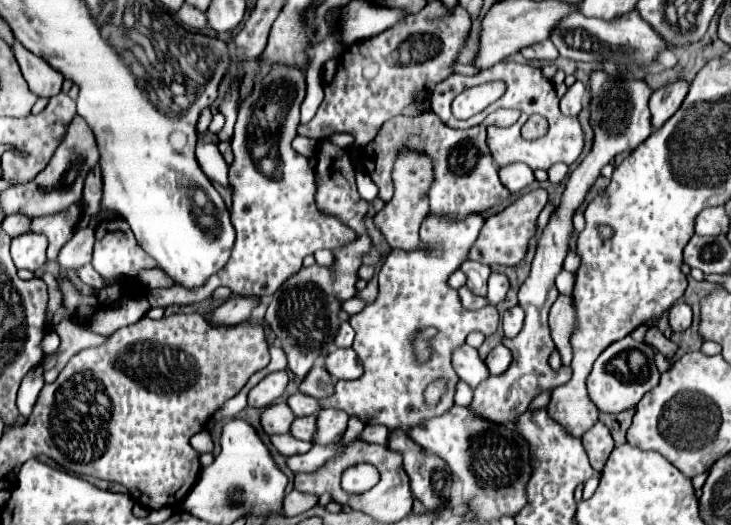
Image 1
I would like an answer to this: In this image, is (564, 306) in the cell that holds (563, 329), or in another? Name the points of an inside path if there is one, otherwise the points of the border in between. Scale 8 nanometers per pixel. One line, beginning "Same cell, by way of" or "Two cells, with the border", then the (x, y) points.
Same cell, by way of (561, 318)

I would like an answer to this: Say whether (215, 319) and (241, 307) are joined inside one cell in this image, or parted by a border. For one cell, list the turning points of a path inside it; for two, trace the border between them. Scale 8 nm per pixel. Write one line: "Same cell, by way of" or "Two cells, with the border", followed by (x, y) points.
Same cell, by way of (217, 318)

